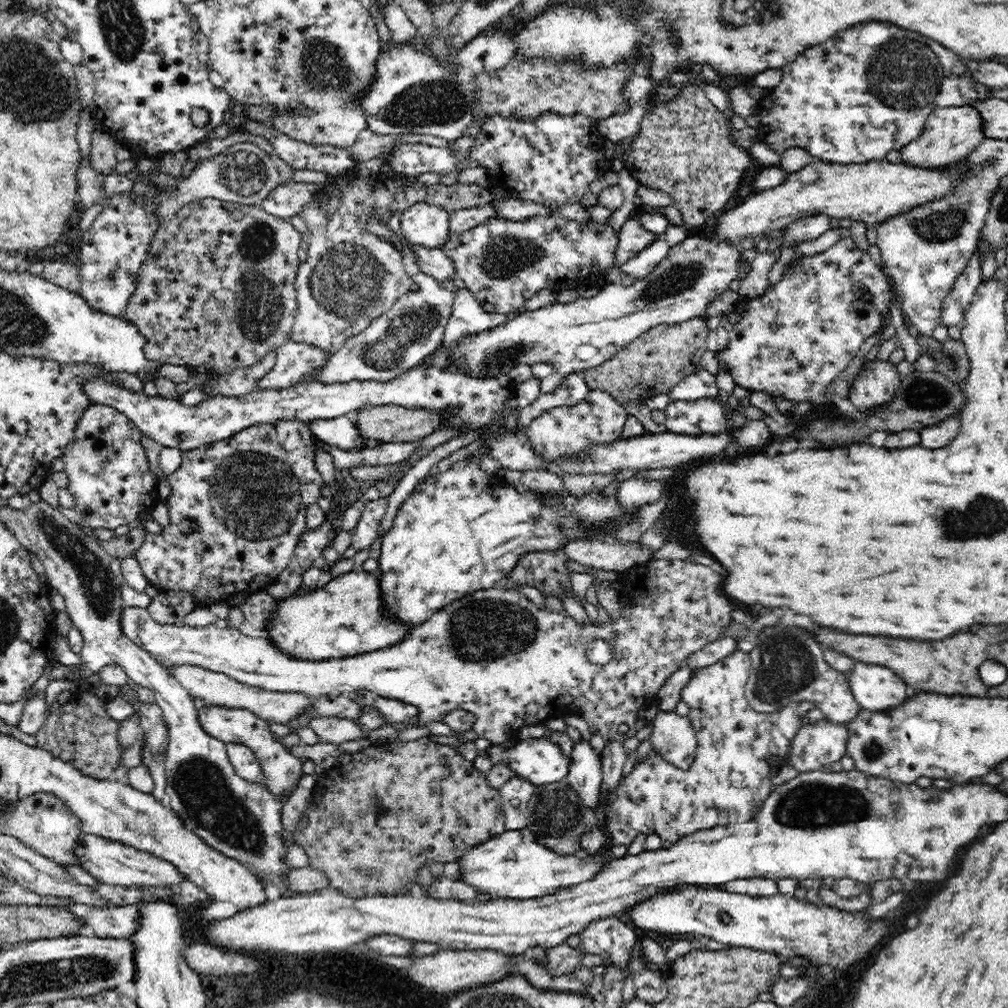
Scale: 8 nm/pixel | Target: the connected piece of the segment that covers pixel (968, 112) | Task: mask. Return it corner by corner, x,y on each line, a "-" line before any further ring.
948,106
929,114
925,129
916,141
903,146
902,164
919,168
940,168
954,165
968,157
984,138
982,117
973,106

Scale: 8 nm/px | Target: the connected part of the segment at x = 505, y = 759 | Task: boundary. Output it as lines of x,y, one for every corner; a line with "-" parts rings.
548,738
516,739
514,745
506,747
502,745
490,745
486,750
487,757
496,764
505,764
524,781
528,780
535,786
549,785
564,781
570,772
570,761
557,744
550,742

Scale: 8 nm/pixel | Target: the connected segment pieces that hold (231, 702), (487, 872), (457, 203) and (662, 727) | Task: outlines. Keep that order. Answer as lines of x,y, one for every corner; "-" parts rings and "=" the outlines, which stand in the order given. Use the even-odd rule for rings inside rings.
198,666
168,667
169,672
188,691
192,697
202,699
208,706
228,706
250,710
262,720
287,725
294,717
300,716
311,707
315,699
300,692
272,692
257,686
242,684
227,675
216,673
=
528,827
522,830
505,830
478,846
471,847
455,861
459,865
463,884
490,894
494,899
540,898
556,894
559,890
592,879
605,865
596,858
582,858
580,855
560,855
540,842
534,842
534,831
=
459,184
455,186
435,185
428,189
426,203
438,207
449,213
469,209
472,207
484,207
491,204
493,198
491,192
476,184
=
658,711
650,734
652,750
662,755
666,764
689,770
697,753
697,736
688,716

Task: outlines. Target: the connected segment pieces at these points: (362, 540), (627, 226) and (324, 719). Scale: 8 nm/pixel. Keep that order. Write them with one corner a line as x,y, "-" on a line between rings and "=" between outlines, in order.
379,497
364,505
361,518
351,536
351,545
356,549
356,552
370,548
378,536
378,528
386,514
386,508
388,508
388,497
=
633,214
622,224
622,228
617,232
621,238
617,250
617,263
619,265
623,265
627,260
640,253
642,249
648,248
650,244
660,241
663,237
644,230
639,220
633,217
=
314,716
308,722
310,729
316,734
318,742
342,744
356,739
367,738
365,725
347,718
330,716

